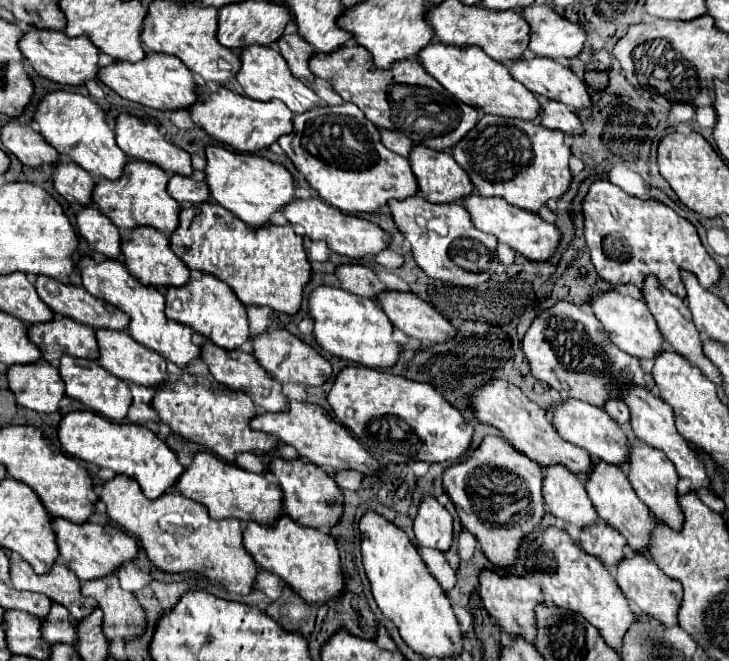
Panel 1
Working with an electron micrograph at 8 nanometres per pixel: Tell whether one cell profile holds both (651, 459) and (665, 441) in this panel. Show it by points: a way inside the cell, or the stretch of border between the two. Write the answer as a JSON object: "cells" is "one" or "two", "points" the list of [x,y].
{"cells":"two","points":[[636,439],[664,452],[665,456],[675,465],[679,478]]}

